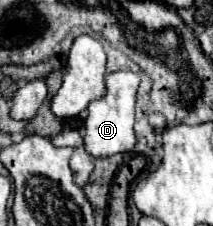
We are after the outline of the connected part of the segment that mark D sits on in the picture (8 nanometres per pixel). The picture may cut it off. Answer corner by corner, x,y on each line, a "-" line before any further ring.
115,71
105,75
105,95
91,101
85,119
85,151
91,157
111,157
131,151
135,145
133,121
135,121
135,95
139,87
139,75
133,71

